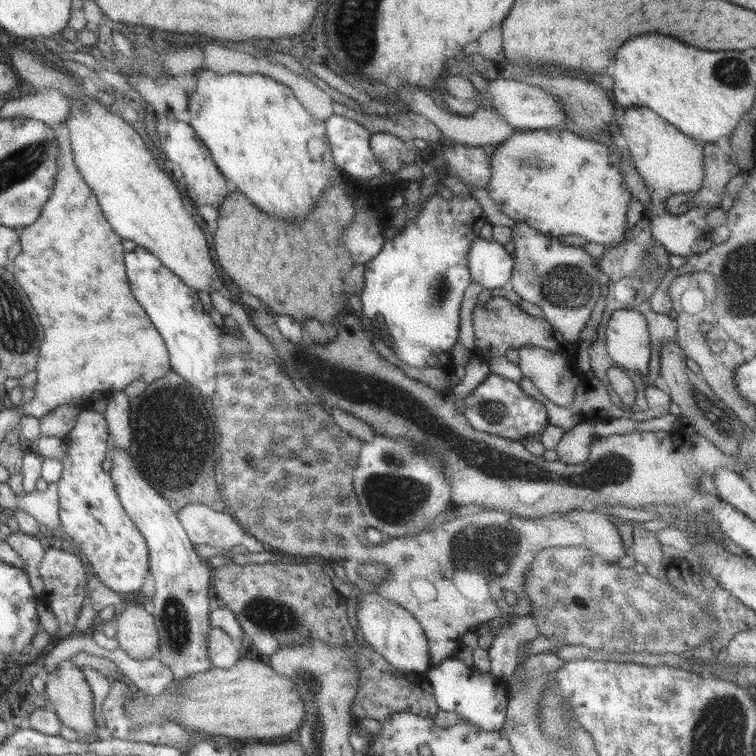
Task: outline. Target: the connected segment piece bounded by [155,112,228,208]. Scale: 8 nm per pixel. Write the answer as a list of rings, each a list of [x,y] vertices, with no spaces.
[[[163,112],[157,118],[159,120],[155,124],[157,126],[155,132],[159,137],[161,146],[163,146],[165,158],[167,158],[168,164],[175,163],[180,167],[187,194],[193,204],[196,207],[210,204],[219,208],[228,190],[225,186],[225,177],[217,170],[206,146],[199,140],[191,126],[175,119],[170,112]]]

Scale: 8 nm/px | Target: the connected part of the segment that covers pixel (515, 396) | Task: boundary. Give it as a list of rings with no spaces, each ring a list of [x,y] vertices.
[[[490,373],[475,390],[465,396],[464,403],[464,417],[475,430],[512,441],[531,438],[532,434],[544,430],[548,424],[547,410],[541,402],[527,396],[518,383],[497,374]]]

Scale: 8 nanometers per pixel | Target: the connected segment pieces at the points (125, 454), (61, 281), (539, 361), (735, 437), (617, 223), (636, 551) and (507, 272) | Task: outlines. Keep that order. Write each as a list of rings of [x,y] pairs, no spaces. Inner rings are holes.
[[[110,443],[107,456],[111,458],[107,471],[115,492],[129,520],[135,524],[147,544],[149,574],[153,578],[151,614],[159,636],[157,658],[171,670],[173,684],[185,682],[189,674],[199,674],[213,668],[207,657],[207,632],[210,630],[209,575],[210,564],[195,554],[194,544],[189,541],[169,502],[155,490],[149,480],[137,470],[128,450],[119,450]]]
[[[57,148],[57,171],[55,171],[55,181],[51,185],[51,194],[47,197],[47,202],[43,205],[39,216],[35,222],[24,227],[19,232],[20,236],[20,253],[15,256],[13,262],[13,270],[11,270],[14,280],[24,290],[29,300],[31,309],[35,312],[41,326],[43,326],[43,340],[39,344],[37,364],[34,372],[37,373],[37,382],[32,388],[34,390],[33,398],[27,402],[21,403],[16,409],[21,416],[34,416],[41,418],[47,414],[49,410],[55,410],[57,406],[63,404],[79,404],[85,398],[89,398],[93,392],[115,392],[115,390],[123,390],[133,380],[141,380],[145,384],[151,384],[153,380],[159,380],[170,372],[170,360],[166,351],[165,343],[157,329],[149,321],[149,317],[143,311],[143,308],[135,301],[129,285],[127,285],[126,271],[123,263],[123,248],[121,246],[121,238],[112,229],[103,211],[100,209],[96,196],[87,183],[83,181],[83,177],[79,174],[75,163],[73,163],[73,155],[70,149]]]
[[[523,345],[516,363],[521,375],[532,381],[545,398],[566,407],[573,403],[575,387],[583,376],[560,354],[538,346]]]
[[[677,341],[665,342],[659,350],[660,378],[664,381],[664,386],[667,386],[670,400],[680,408],[679,420],[681,424],[693,426],[696,434],[707,438],[723,454],[735,458],[739,444],[743,440],[743,423],[737,418],[736,413],[715,396],[699,375],[689,370],[685,365],[686,359]]]
[[[563,128],[539,130],[522,129],[511,132],[501,144],[491,148],[489,160],[489,184],[487,194],[499,212],[513,221],[528,224],[534,230],[549,237],[575,234],[598,245],[619,244],[626,234],[625,214],[633,198],[621,178],[620,160],[603,144],[577,136]]]
[[[633,524],[632,544],[630,553],[635,558],[635,562],[643,564],[646,573],[661,582],[665,582],[664,567],[661,565],[661,548],[657,542],[655,531],[645,530],[642,526]]]
[[[477,236],[470,245],[468,251],[468,270],[473,283],[483,288],[500,288],[507,280],[510,280],[513,271],[514,256],[507,254],[503,245],[492,240],[483,240]]]

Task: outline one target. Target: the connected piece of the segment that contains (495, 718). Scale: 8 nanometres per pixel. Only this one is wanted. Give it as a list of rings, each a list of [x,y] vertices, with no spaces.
[[[447,657],[438,665],[430,666],[426,672],[427,680],[433,689],[433,696],[438,706],[438,710],[454,712],[463,723],[482,729],[484,732],[500,731],[505,721],[506,708],[508,701],[508,690],[506,683],[493,676],[491,673],[477,672],[472,665],[465,665],[461,660],[455,657]]]

